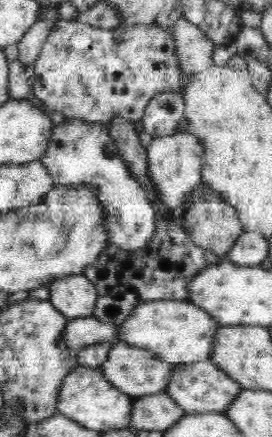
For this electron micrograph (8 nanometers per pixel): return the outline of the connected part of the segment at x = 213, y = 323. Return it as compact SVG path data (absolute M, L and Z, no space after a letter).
M187 300L148 301L135 309L119 324L118 342L151 350L157 358L176 365L187 365L210 358L215 336L222 324L203 307Z

